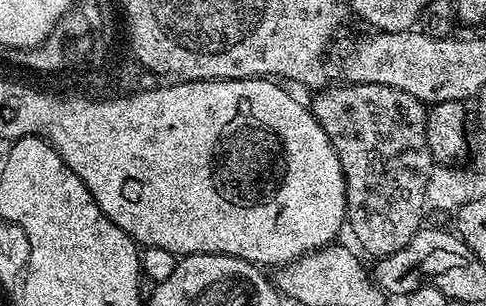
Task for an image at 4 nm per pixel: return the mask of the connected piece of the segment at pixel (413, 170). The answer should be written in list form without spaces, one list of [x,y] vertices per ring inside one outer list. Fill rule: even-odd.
[[[338,83],[335,89],[330,88],[319,88],[308,108],[320,127],[324,127],[324,135],[328,135],[344,171],[348,233],[350,229],[351,235],[358,240],[357,248],[367,258],[387,257],[400,251],[400,247],[408,247],[412,235],[424,225],[422,209],[427,208],[426,188],[430,170],[436,164],[426,138],[427,106],[396,87]]]

